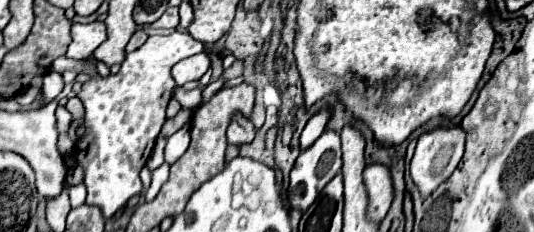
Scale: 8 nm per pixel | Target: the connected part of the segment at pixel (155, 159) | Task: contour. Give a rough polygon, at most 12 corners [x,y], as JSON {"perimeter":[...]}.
{"perimeter":[[164,135],[156,139],[146,167],[154,171],[164,163]]}

